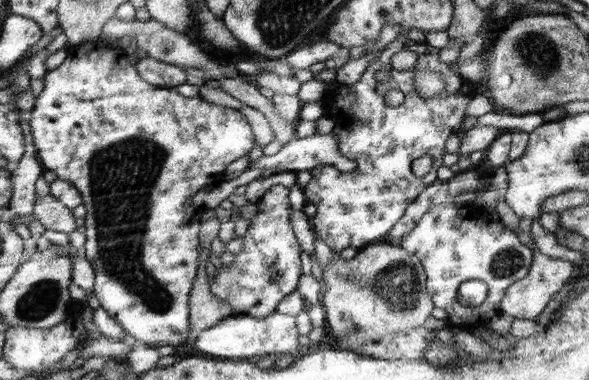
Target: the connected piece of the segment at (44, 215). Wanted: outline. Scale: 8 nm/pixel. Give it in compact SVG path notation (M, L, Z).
M36 196L33 216L38 219L46 229L70 234L76 231L76 217L72 209L64 206L54 196Z

